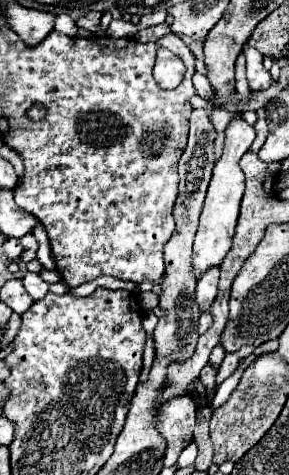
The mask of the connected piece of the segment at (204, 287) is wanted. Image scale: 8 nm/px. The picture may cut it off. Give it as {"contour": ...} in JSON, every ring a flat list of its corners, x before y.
{"contour":[[209,267,199,277,195,297,197,297,197,303,199,303,201,311,207,311,209,303,215,299,215,295,217,295,217,281,219,281,219,267]]}

